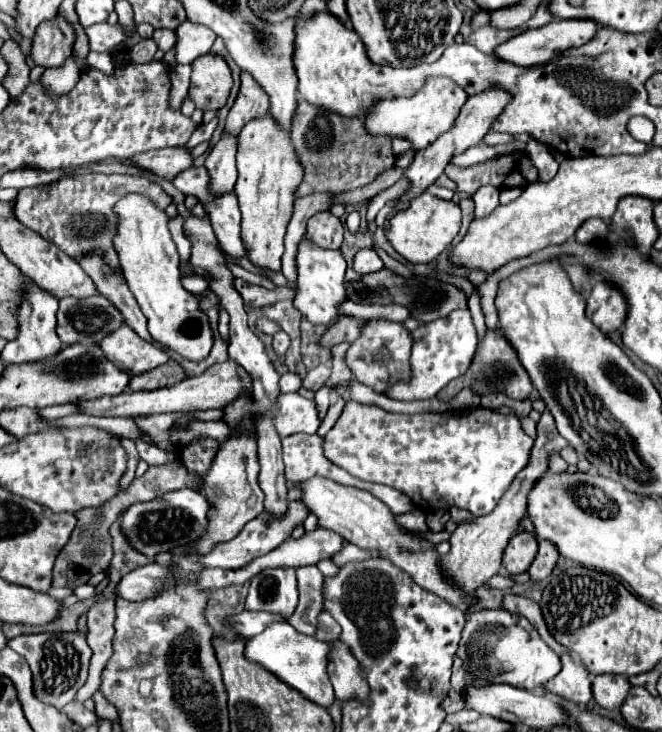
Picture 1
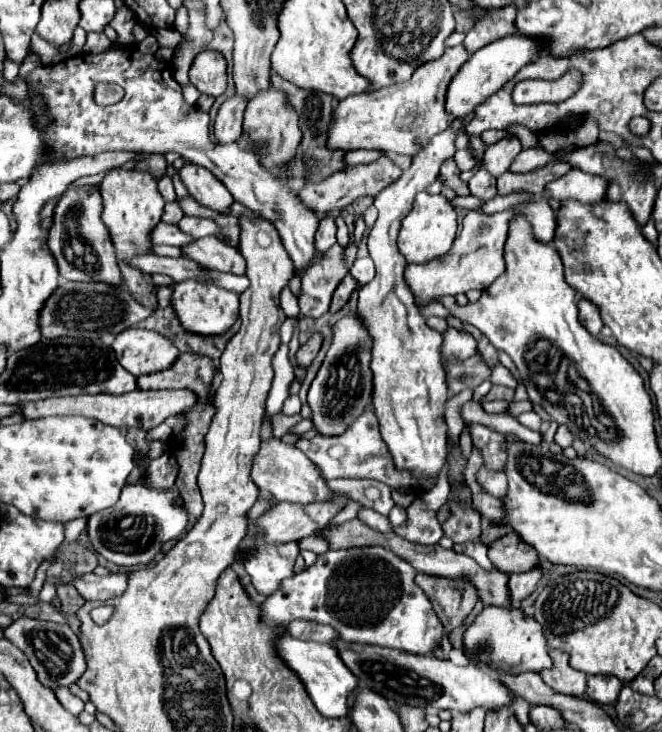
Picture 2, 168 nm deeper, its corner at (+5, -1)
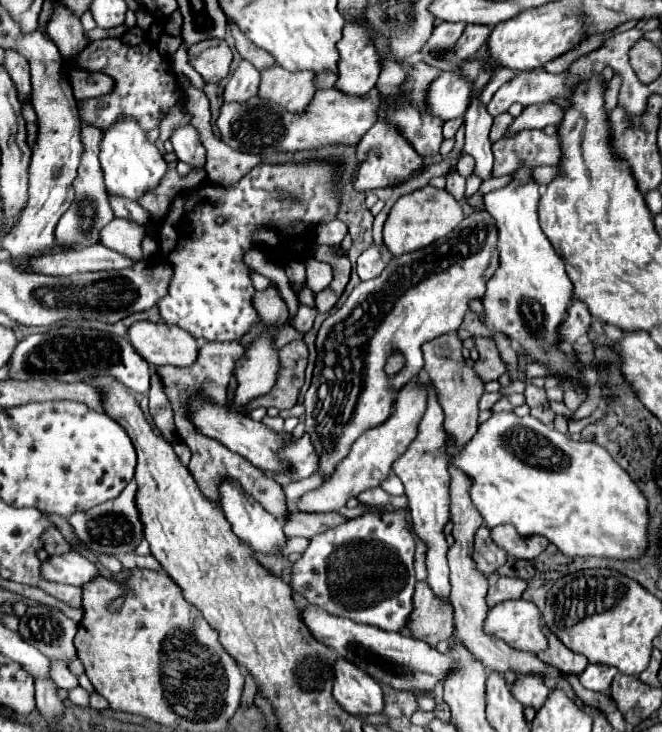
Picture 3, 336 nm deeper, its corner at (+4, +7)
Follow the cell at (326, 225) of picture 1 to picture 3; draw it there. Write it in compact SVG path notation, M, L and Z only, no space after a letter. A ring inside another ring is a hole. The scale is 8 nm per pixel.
M333 220L329 224L323 224L319 226L315 232L313 232L313 240L317 244L329 244L329 246L335 246L335 244L341 244L341 240L345 238L347 234L347 224L341 222L341 220Z

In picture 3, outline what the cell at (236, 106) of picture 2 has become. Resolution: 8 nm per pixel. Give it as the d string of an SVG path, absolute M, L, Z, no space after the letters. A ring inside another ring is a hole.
M241 60L241 64L233 72L233 76L225 88L225 100L227 102L245 102L247 98L253 98L259 90L259 82L261 82L259 70L251 62Z

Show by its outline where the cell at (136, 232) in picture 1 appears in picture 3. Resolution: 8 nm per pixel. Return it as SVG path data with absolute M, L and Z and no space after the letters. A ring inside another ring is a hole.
M119 118L107 128L107 132L103 132L99 162L107 190L131 200L137 200L149 188L155 188L167 172L167 162L163 160L157 146L147 140L147 132L137 124L135 118Z

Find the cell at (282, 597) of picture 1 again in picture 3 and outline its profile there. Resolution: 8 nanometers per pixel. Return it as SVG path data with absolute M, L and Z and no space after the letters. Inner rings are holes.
M223 478L219 484L219 504L227 516L227 520L233 524L233 532L245 542L249 544L253 550L263 552L263 554L275 554L281 556L277 546L285 542L285 534L283 534L283 524L271 516L267 510L263 510L263 506L243 490L243 486L239 482L231 482L229 478Z

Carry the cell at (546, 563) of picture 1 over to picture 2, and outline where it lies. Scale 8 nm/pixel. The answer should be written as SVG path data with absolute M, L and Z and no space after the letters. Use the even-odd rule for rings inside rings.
M534 566L532 570L522 572L522 574L510 574L508 588L510 588L510 594L512 594L512 606L514 608L520 606L522 598L526 598L528 594L532 594L536 590L540 578L542 578L542 568L540 566Z

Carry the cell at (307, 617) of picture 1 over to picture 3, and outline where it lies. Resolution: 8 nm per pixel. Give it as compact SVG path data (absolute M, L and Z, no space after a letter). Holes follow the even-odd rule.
M393 473L383 481L380 487L390 495L398 496L404 494L404 486L401 480Z

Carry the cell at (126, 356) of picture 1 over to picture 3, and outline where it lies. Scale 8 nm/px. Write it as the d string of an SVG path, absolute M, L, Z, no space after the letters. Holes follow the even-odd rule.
M141 320L129 328L127 336L135 350L153 366L191 366L197 360L199 344L195 336L179 326Z

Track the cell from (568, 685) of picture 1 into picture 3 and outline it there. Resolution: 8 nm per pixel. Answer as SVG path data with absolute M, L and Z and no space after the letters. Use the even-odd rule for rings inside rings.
M543 626L543 628L545 628L545 634L547 634L547 640L549 640L549 648L543 650L537 658L539 658L541 662L557 668L557 670L563 672L563 674L579 676L579 674L585 670L585 666L589 664L587 658L581 656L581 654L571 652L567 646L561 644L561 640L559 640L547 626Z

